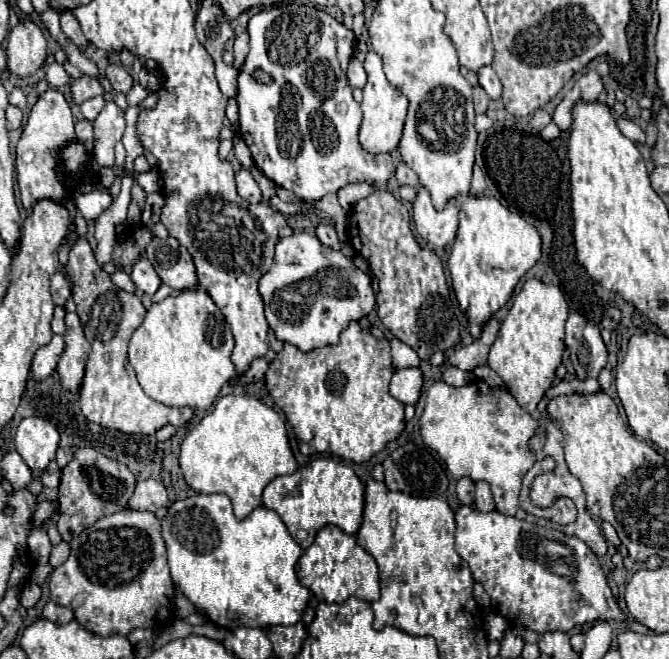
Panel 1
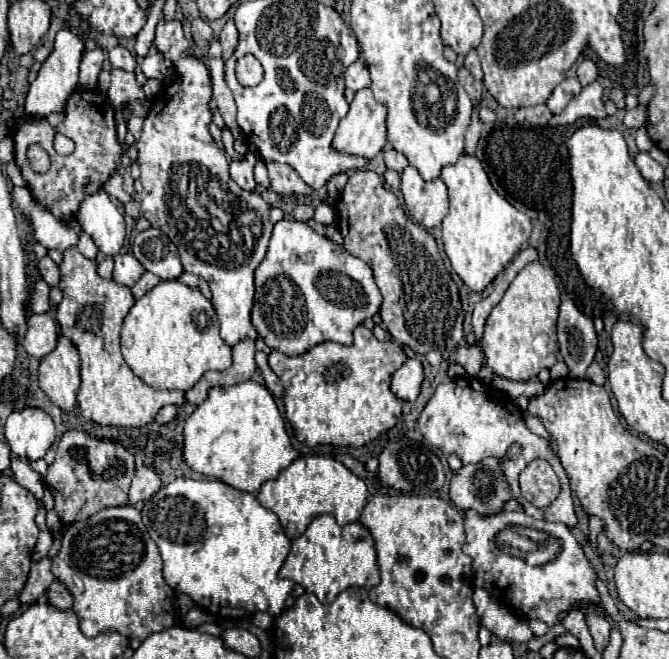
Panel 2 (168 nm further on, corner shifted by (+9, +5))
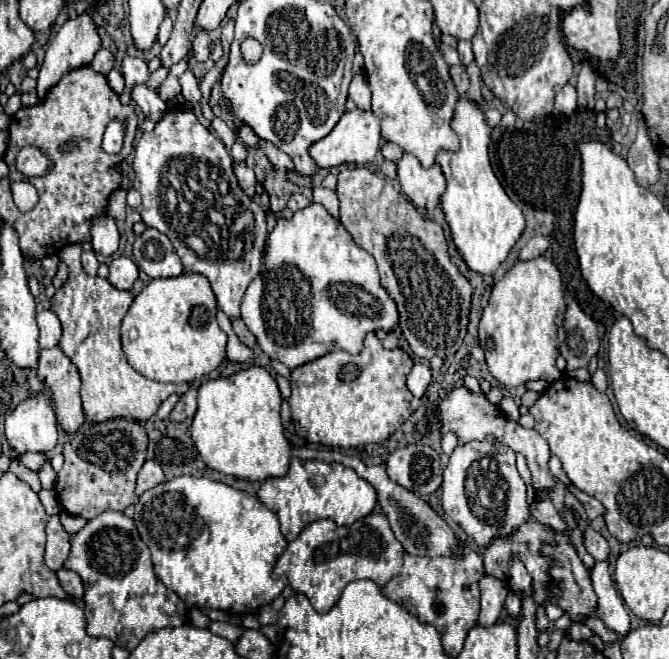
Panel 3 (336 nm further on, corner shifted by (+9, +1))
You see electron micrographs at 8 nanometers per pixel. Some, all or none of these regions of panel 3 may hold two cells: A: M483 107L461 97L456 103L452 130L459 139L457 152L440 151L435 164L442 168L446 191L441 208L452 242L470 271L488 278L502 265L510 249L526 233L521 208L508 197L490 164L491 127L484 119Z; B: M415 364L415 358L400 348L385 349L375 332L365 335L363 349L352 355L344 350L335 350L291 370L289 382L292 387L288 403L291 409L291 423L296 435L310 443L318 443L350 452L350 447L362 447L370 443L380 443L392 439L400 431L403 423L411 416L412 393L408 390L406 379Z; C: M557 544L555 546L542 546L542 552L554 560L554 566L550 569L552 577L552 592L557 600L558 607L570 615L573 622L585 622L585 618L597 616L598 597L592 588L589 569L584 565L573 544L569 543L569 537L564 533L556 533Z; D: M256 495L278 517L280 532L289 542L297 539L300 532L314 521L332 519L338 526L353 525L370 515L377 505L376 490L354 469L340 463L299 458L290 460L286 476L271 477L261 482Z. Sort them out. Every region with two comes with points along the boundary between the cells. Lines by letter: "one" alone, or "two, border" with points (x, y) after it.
A: one
B: one
C: one
D: one

